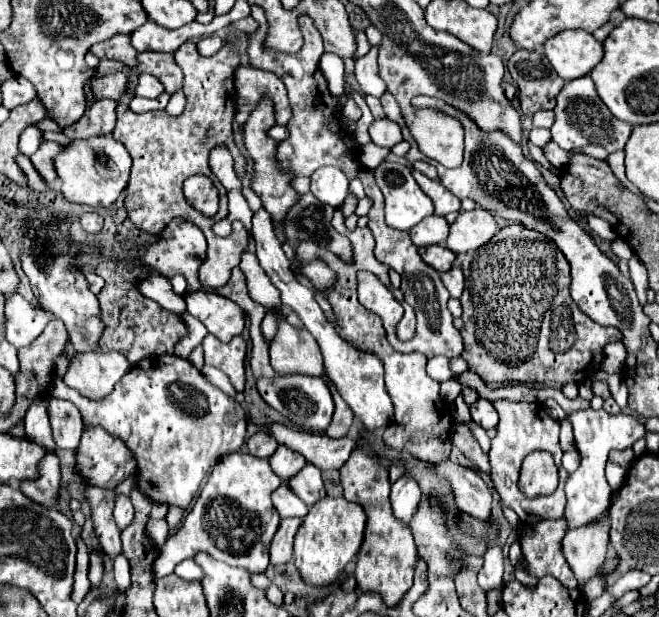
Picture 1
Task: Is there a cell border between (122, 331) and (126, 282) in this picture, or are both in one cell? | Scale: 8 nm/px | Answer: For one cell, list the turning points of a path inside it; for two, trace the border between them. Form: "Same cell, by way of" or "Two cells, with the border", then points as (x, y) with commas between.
Same cell, by way of (131, 306)

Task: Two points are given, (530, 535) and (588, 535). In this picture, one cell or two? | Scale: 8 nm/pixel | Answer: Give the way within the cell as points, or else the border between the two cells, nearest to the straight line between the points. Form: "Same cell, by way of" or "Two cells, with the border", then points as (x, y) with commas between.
Two cells, with the border (568, 530), (561, 542), (560, 549), (565, 560), (567, 560), (567, 564), (571, 567), (575, 578), (578, 580), (578, 588)

